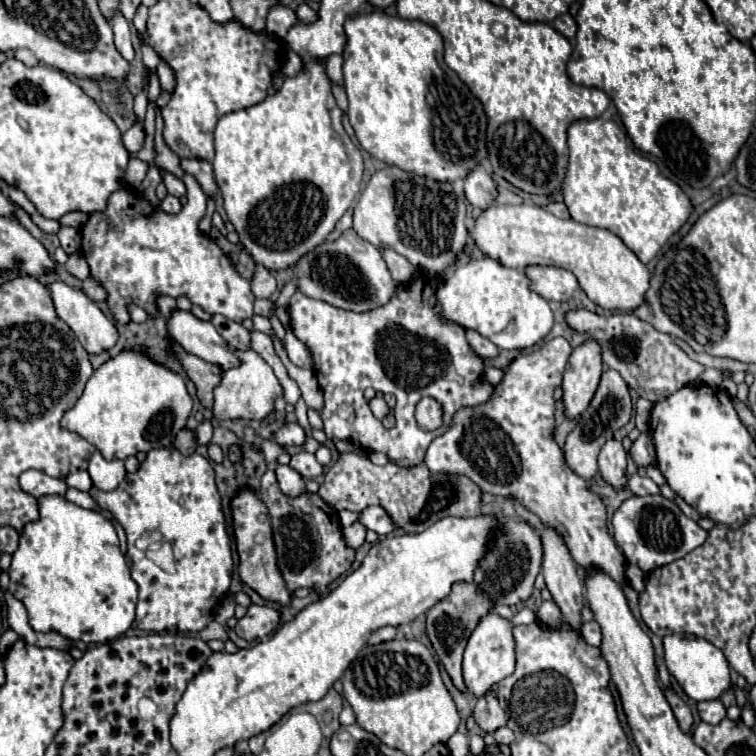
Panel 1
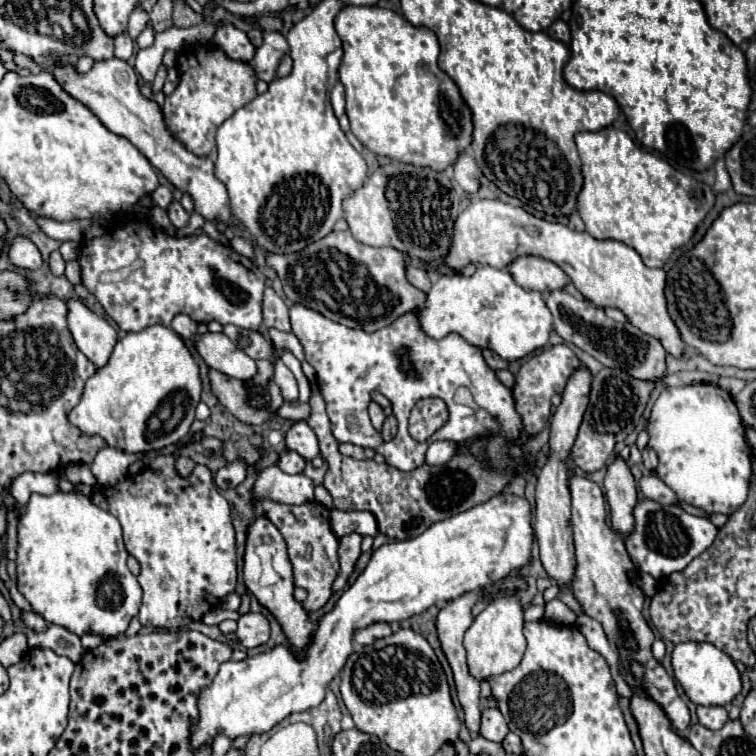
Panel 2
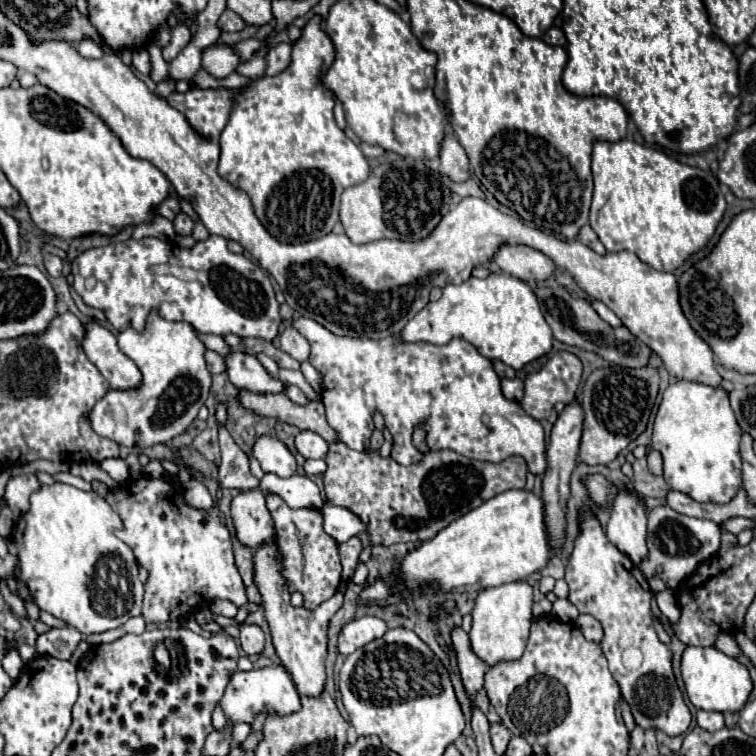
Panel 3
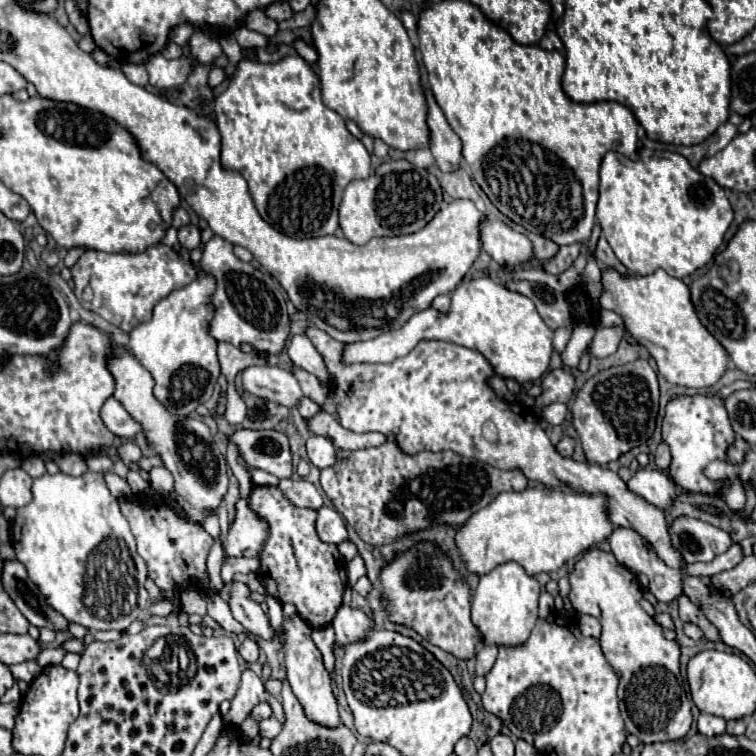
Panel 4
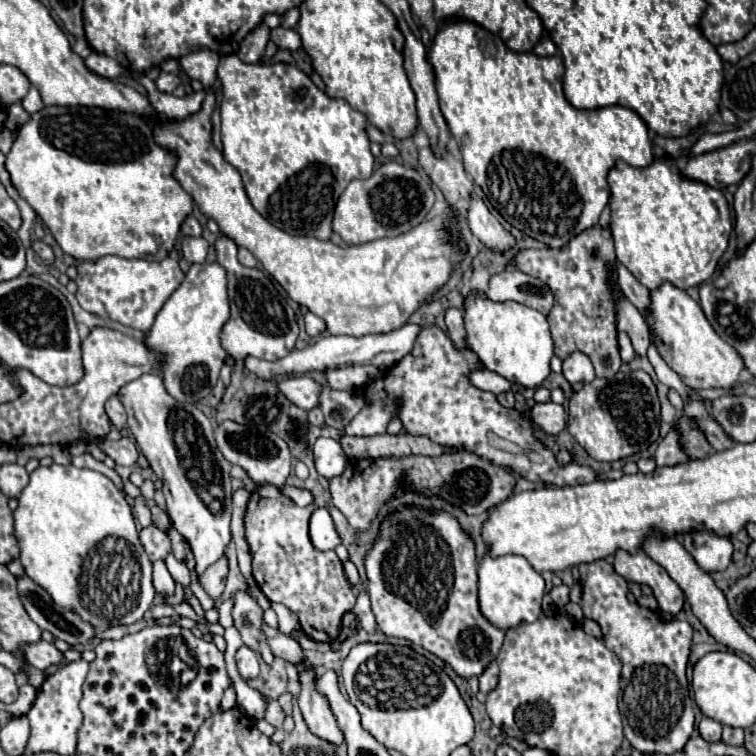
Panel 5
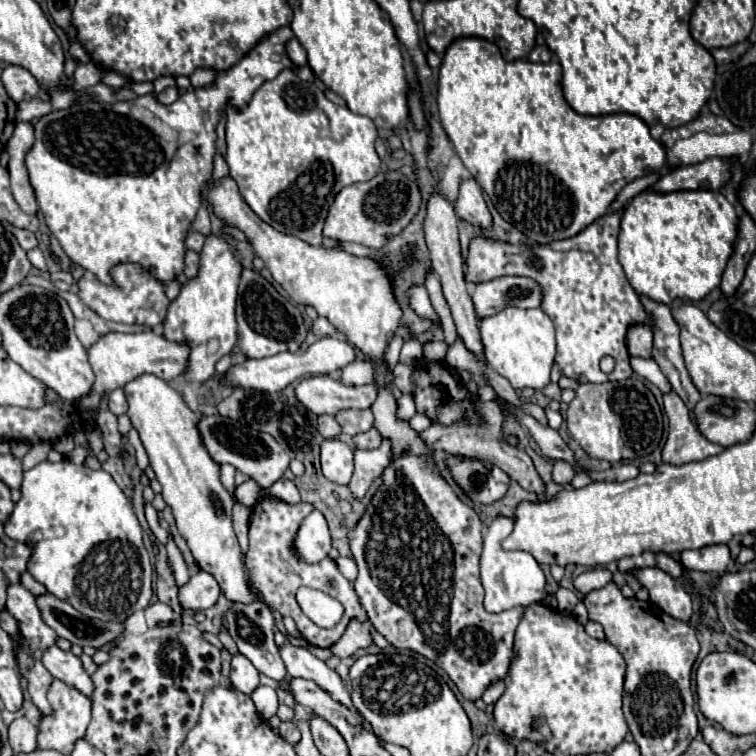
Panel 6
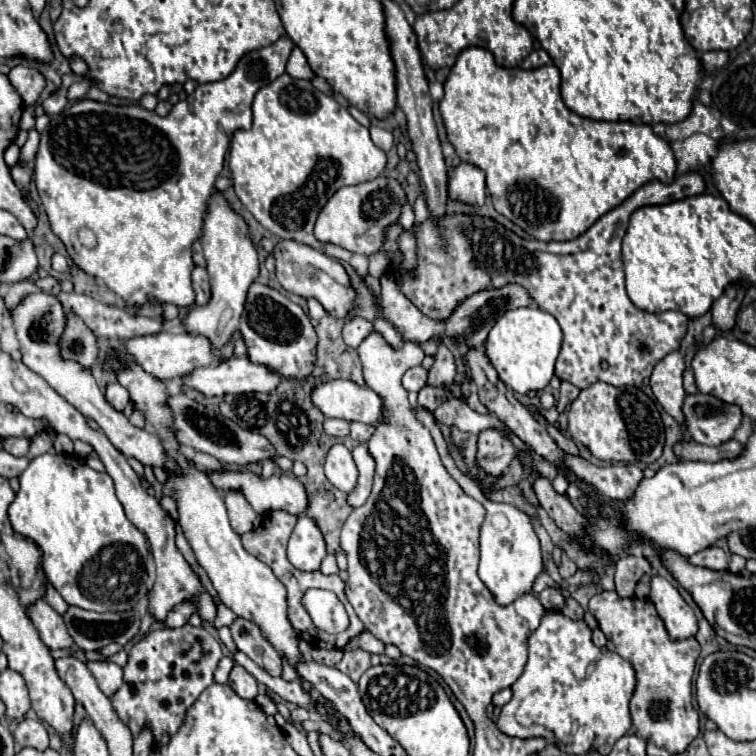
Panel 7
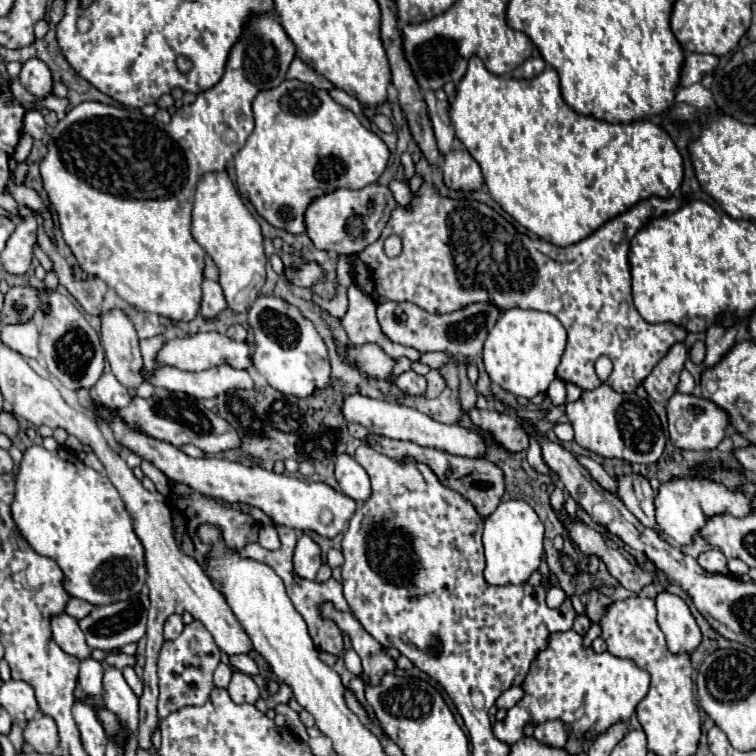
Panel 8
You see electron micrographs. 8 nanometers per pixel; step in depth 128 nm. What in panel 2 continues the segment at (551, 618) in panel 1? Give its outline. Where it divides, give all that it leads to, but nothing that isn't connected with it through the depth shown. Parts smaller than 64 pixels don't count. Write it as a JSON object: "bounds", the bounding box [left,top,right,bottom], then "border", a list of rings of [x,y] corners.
{"bounds":[546,598,576,626],"border":[[[554,598],[552,602],[546,604],[546,620],[554,622],[554,624],[560,624],[560,626],[574,626],[576,622],[576,612],[572,612],[562,600]]]}

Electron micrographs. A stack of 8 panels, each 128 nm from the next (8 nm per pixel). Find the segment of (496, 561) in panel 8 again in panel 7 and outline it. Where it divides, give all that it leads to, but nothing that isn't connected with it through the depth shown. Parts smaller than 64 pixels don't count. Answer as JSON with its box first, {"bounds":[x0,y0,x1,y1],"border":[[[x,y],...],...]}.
{"bounds":[478,502,542,604],"border":[[[482,502],[486,508],[486,520],[480,530],[480,566],[478,576],[494,594],[498,604],[510,604],[520,594],[532,592],[536,576],[542,572],[542,550],[538,534],[534,532],[532,518],[514,504]]]}

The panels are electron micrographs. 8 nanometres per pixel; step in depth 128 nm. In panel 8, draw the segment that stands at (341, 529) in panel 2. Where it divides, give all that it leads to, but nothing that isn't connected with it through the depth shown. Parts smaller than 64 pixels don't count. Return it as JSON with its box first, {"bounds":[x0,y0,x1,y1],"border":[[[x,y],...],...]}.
{"bounds":[294,534,322,580],"border":[[[302,534],[298,538],[296,550],[294,550],[294,570],[296,570],[296,574],[300,578],[314,580],[320,566],[322,566],[322,560],[320,560],[318,544],[310,536]]]}

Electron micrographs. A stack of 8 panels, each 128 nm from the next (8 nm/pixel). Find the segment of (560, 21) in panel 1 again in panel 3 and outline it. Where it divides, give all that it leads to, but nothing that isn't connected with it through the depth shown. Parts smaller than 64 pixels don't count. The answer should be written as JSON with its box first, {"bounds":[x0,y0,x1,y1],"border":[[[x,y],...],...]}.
{"bounds":[542,26,566,46],"border":[[[552,26],[550,30],[546,30],[546,32],[544,32],[542,40],[544,40],[546,44],[552,44],[552,46],[566,46],[564,32],[562,32],[560,28],[554,28],[554,26]]]}

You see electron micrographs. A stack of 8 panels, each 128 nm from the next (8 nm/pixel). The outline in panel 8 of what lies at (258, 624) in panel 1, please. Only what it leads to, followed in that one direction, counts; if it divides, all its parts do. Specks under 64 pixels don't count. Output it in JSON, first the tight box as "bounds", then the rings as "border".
{"bounds":[228,672,258,704],"border":[[[234,672],[228,686],[228,694],[236,704],[254,704],[258,700],[258,686],[248,674]]]}

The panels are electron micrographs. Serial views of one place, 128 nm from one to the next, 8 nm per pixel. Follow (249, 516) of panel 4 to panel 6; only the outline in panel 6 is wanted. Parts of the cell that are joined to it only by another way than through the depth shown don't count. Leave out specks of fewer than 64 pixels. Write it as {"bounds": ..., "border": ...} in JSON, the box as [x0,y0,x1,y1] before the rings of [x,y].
{"bounds":[178,570,220,610],"border":[[[204,570],[192,574],[192,578],[178,588],[178,602],[184,610],[206,610],[216,604],[220,596],[218,582]]]}

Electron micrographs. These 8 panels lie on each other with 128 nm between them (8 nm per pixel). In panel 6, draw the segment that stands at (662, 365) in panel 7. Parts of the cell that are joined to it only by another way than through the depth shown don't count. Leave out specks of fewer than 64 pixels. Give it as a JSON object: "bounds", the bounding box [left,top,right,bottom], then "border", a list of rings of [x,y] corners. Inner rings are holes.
{"bounds":[626,326,724,464],"border":[[[632,326],[626,334],[628,352],[638,358],[652,358],[652,330],[648,326]],[[674,390],[662,394],[664,410],[670,420],[670,434],[662,450],[662,460],[668,464],[686,464],[694,460],[706,460],[708,456],[720,454],[724,448],[708,442],[692,424],[686,404],[676,396]]]}

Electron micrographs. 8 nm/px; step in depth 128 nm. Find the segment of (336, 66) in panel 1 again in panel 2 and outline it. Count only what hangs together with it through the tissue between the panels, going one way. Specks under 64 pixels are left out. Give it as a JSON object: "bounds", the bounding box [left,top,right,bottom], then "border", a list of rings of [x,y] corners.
{"bounds":[330,82,344,118],"border":[[[338,82],[330,94],[330,100],[332,100],[332,108],[334,108],[334,114],[336,118],[340,118],[344,114],[344,88],[342,84]]]}

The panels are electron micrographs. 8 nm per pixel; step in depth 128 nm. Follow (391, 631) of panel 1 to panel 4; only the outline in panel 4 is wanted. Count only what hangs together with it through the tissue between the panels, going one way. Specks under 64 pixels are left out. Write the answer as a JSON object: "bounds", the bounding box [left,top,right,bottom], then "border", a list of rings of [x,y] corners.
{"bounds":[332,606,372,644],"border":[[[342,606],[336,612],[332,626],[336,632],[336,642],[338,644],[350,644],[354,640],[360,640],[372,628],[372,620],[362,610]]]}

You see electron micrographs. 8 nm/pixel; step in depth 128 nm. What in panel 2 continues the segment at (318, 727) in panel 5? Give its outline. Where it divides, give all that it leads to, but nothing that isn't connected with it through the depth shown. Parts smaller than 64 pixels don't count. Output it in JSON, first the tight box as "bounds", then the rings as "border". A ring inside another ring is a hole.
{"bounds":[244,518,316,656],"border":[[[256,518],[256,522],[250,526],[248,530],[248,540],[246,540],[246,554],[244,554],[244,582],[248,586],[248,590],[258,598],[258,602],[268,608],[272,612],[272,616],[278,620],[278,624],[282,626],[282,632],[286,634],[286,642],[292,648],[292,652],[296,652],[296,656],[304,656],[304,648],[308,648],[308,640],[312,640],[312,628],[316,628],[316,624],[310,620],[308,612],[302,608],[302,604],[298,604],[292,596],[294,592],[294,582],[292,582],[292,564],[288,560],[288,552],[286,552],[286,544],[284,538],[280,536],[278,528],[268,520],[268,518]],[[262,536],[272,536],[272,546],[276,548],[276,554],[272,558],[272,568],[278,574],[278,580],[274,584],[262,584],[262,560],[256,554],[256,548],[260,544],[264,544]]]}

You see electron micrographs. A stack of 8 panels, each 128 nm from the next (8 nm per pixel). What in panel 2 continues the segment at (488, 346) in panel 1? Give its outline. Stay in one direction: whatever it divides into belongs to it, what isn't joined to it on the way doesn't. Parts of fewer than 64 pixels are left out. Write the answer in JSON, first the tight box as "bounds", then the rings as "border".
{"bounds":[482,350,508,370],"border":[[[482,350],[482,352],[484,352],[486,364],[488,364],[492,370],[506,370],[506,368],[508,368],[508,362],[502,360],[496,352],[492,352],[492,350]]]}

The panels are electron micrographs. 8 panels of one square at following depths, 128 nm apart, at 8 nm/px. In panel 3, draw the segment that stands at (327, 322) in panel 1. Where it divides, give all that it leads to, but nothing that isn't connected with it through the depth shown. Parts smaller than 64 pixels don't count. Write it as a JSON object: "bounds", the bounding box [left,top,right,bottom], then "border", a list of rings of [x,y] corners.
{"bounds":[294,316,548,476],"border":[[[304,316],[294,320],[294,328],[310,342],[310,364],[324,376],[322,404],[326,406],[328,424],[352,450],[364,450],[368,446],[374,430],[374,414],[380,412],[384,418],[384,428],[394,438],[392,458],[404,466],[416,464],[422,458],[418,448],[412,444],[414,430],[422,428],[426,432],[426,444],[430,450],[450,448],[472,460],[484,460],[494,464],[506,460],[508,456],[522,456],[534,476],[542,476],[548,470],[542,424],[528,416],[520,402],[504,398],[500,390],[500,378],[492,368],[492,360],[482,356],[466,340],[456,338],[446,346],[436,346],[428,342],[404,344],[398,340],[398,336],[388,336],[382,340],[342,338]]]}

